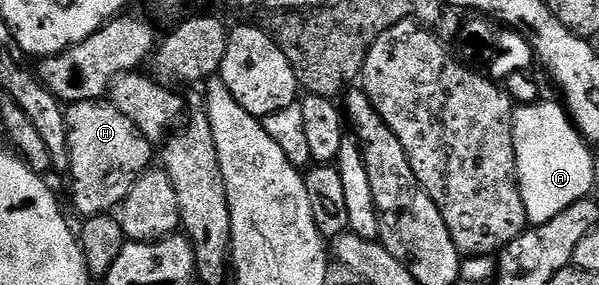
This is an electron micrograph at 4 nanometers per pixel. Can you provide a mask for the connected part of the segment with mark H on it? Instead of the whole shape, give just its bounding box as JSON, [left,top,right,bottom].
[66,100,152,218]

